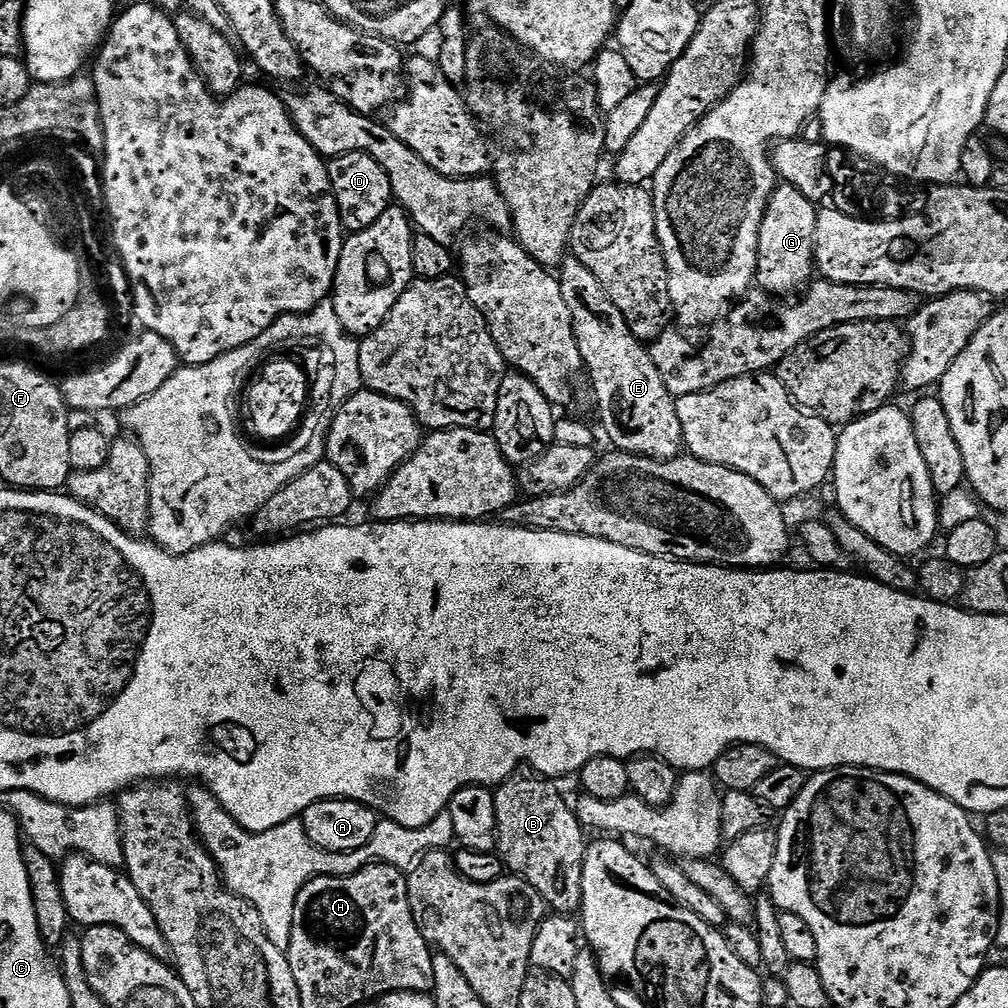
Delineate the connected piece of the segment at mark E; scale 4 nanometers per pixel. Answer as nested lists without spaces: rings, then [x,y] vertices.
[[[567,255],[560,263],[558,279],[562,286],[562,298],[570,310],[570,318],[574,326],[574,338],[578,342],[580,357],[584,363],[583,371],[592,379],[592,392],[596,395],[596,408],[600,411],[600,424],[608,435],[613,449],[629,452],[631,456],[645,456],[651,460],[672,460],[681,455],[684,448],[682,422],[678,422],[676,400],[666,390],[666,382],[662,382],[662,374],[658,374],[658,366],[654,366],[652,353],[630,330],[626,318],[622,318],[622,310],[610,302],[606,290],[602,290],[602,282],[582,266],[582,262],[574,255]]]

